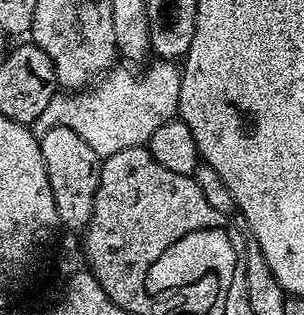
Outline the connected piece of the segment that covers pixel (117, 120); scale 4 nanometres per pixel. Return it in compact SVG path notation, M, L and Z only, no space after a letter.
M154 60L152 64L140 71L134 71L129 67L117 68L110 68L88 91L58 92L57 96L51 99L51 103L47 103L43 115L39 115L39 119L33 121L31 128L34 137L40 139L43 135L47 135L51 127L66 125L71 127L71 131L75 131L75 135L79 135L79 139L85 140L87 147L91 147L91 151L95 151L97 157L104 159L115 155L115 151L145 145L151 139L151 135L155 135L155 131L163 127L163 123L172 121L178 116L181 71L172 60Z

